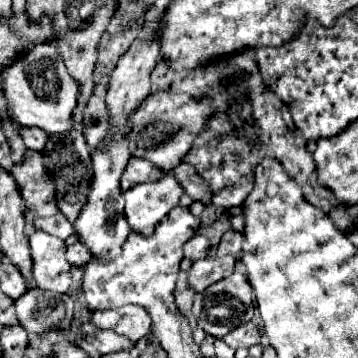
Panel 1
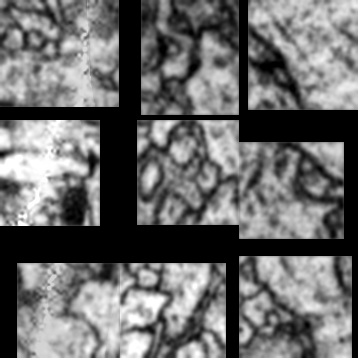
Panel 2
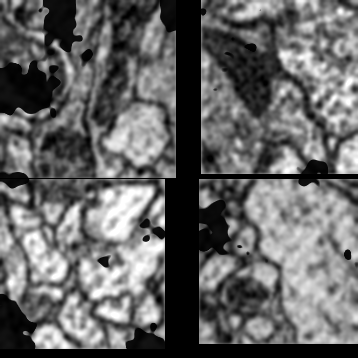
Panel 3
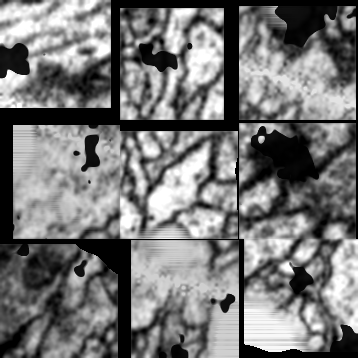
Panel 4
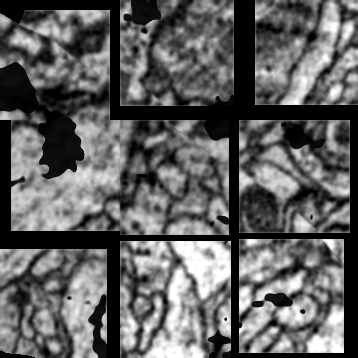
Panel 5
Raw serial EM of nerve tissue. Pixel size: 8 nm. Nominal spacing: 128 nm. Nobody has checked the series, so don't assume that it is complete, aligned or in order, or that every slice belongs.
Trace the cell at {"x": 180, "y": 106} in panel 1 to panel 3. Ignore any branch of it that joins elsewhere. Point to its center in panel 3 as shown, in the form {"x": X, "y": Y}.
{"x": 140, "y": 134}

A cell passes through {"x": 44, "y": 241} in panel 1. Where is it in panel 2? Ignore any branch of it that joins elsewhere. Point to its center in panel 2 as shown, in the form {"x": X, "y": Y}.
{"x": 67, "y": 343}

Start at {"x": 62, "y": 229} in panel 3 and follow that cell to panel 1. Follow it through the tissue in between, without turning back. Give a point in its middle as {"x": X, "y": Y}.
{"x": 78, "y": 255}

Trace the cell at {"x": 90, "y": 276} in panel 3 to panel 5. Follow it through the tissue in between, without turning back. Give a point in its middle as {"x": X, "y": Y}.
{"x": 142, "y": 221}

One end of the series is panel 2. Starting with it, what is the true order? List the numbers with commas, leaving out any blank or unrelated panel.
2, 4, 5, 3, 1

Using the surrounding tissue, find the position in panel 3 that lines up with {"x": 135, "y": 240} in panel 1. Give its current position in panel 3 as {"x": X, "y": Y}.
{"x": 120, "y": 231}

